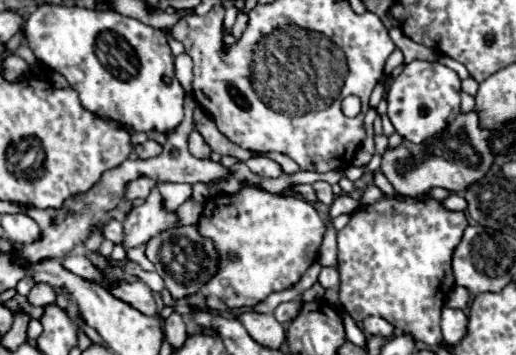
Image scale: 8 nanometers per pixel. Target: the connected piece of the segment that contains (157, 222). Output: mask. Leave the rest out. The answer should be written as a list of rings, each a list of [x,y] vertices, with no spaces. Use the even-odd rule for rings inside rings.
[[[154,187],[146,197],[144,205],[132,209],[132,213],[124,221],[124,247],[138,247],[158,235],[158,231],[170,229],[178,223],[176,211],[168,211],[164,199]]]

